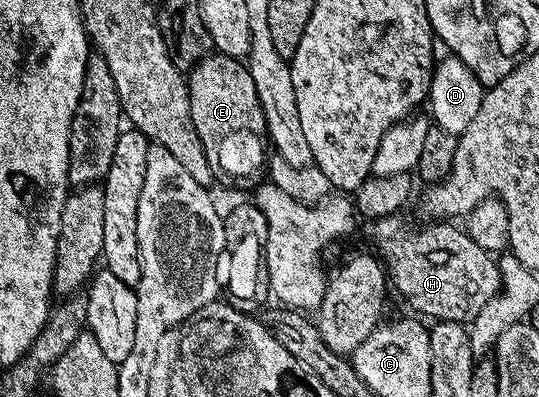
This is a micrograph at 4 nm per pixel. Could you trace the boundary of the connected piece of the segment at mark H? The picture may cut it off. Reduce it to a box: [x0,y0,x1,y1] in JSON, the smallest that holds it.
[370,215,500,324]

